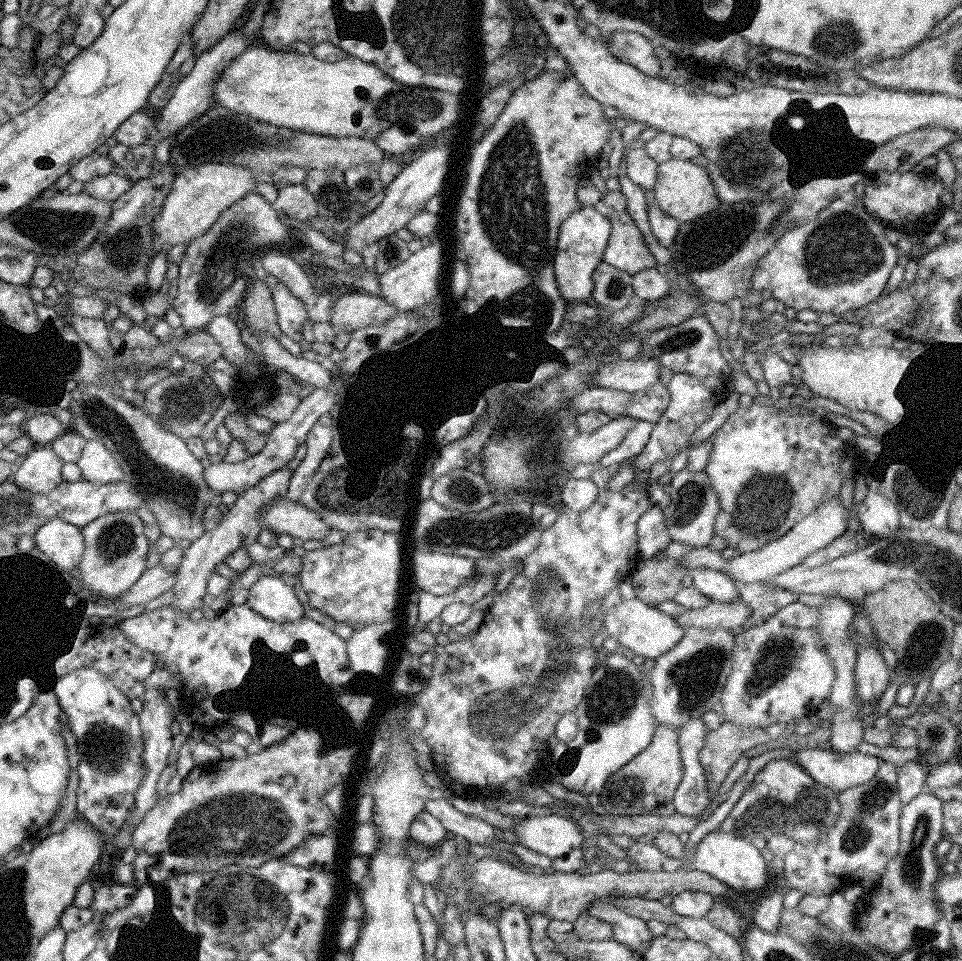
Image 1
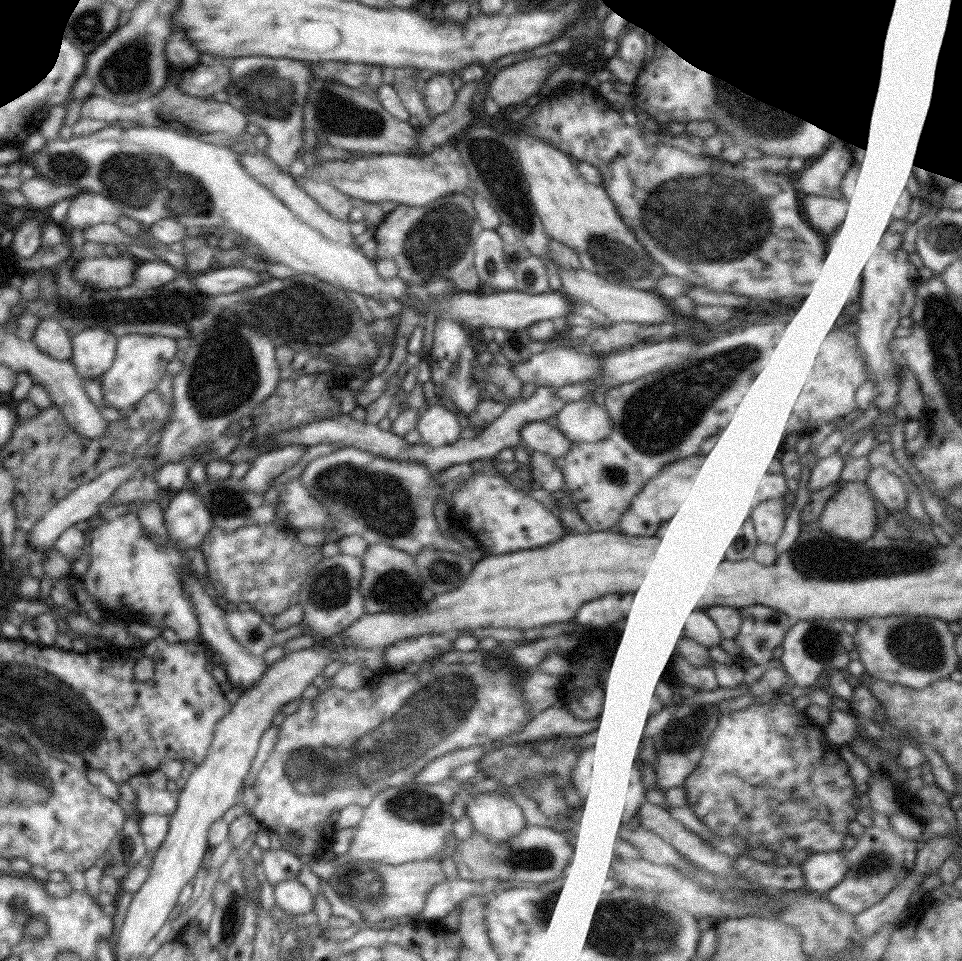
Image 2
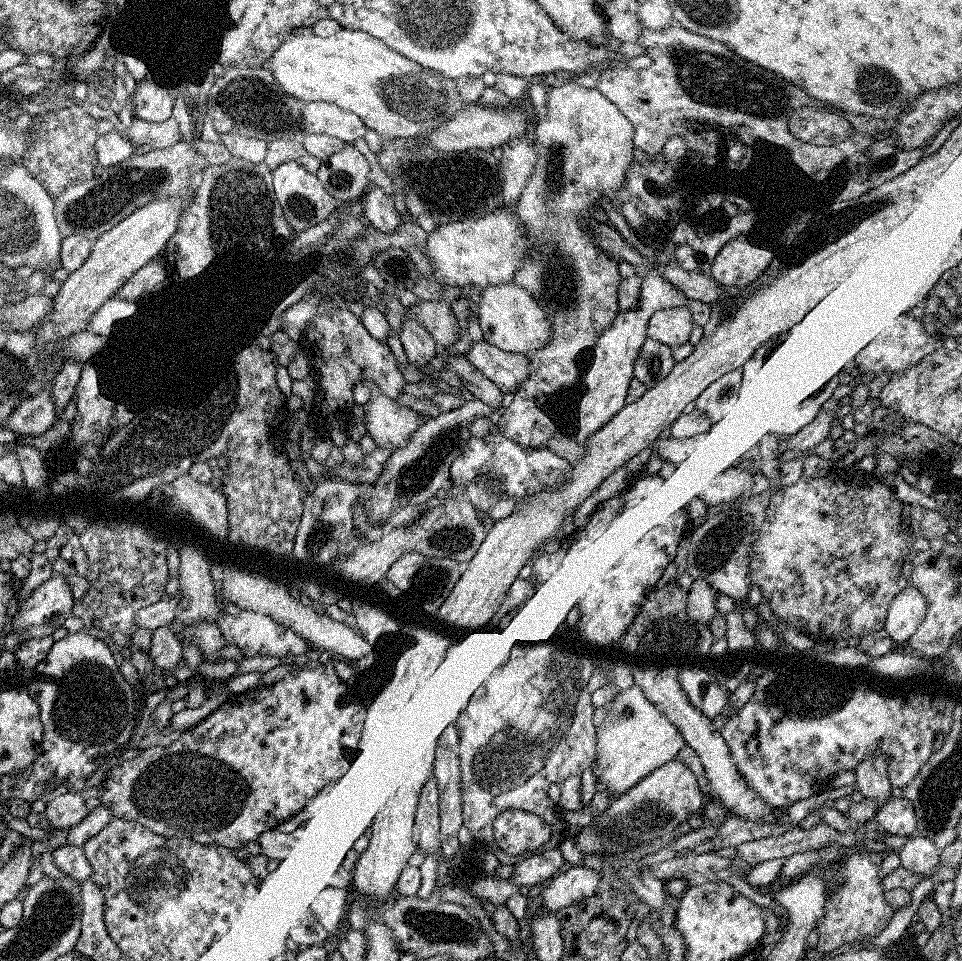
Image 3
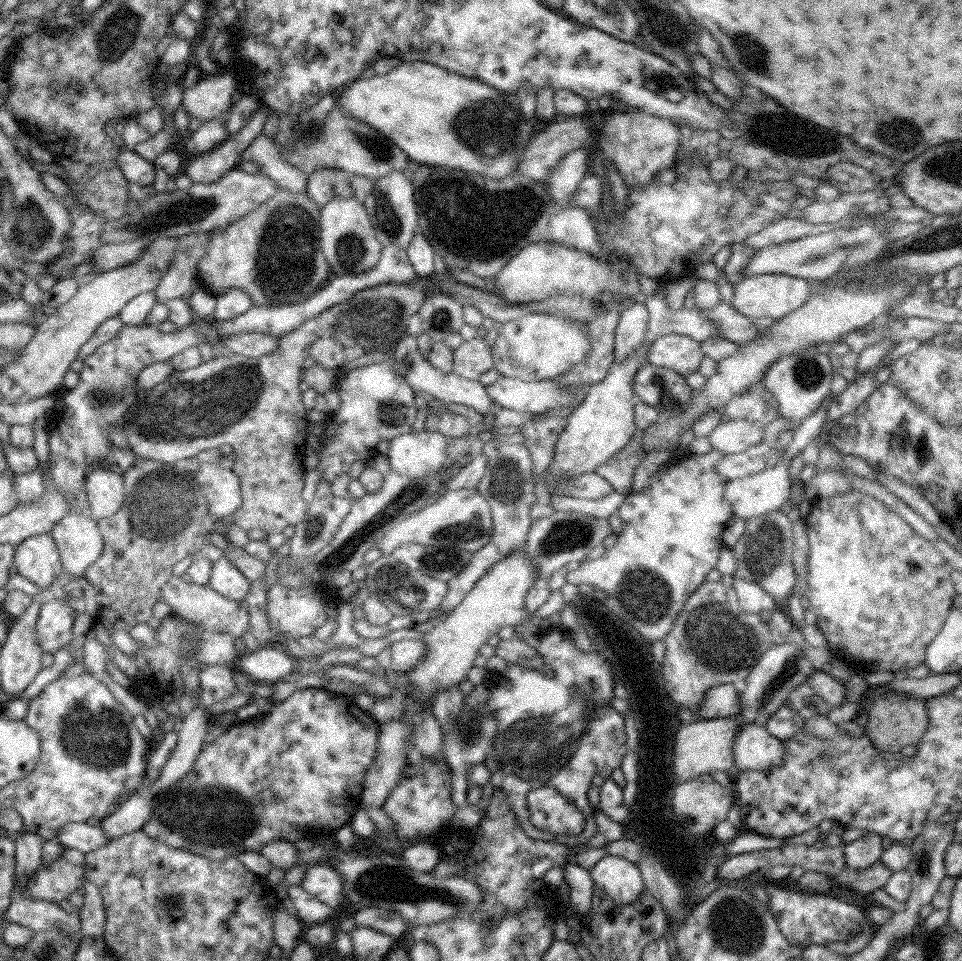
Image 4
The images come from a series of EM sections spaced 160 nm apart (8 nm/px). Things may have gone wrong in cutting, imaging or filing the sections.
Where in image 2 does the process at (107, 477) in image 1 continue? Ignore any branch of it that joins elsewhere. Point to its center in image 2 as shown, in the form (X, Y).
(224, 281)

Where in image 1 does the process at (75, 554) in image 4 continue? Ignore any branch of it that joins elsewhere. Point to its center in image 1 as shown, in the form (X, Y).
(62, 543)

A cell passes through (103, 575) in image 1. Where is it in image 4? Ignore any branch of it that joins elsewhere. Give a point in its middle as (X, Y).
(106, 493)

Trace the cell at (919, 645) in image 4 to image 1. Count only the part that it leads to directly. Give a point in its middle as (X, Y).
(770, 469)

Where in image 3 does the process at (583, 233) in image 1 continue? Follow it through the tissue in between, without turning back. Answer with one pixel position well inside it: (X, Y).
(602, 394)

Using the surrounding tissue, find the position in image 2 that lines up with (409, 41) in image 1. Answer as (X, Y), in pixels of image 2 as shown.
(644, 207)

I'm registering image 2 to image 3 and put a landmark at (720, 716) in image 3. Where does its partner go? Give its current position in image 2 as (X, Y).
(513, 882)

